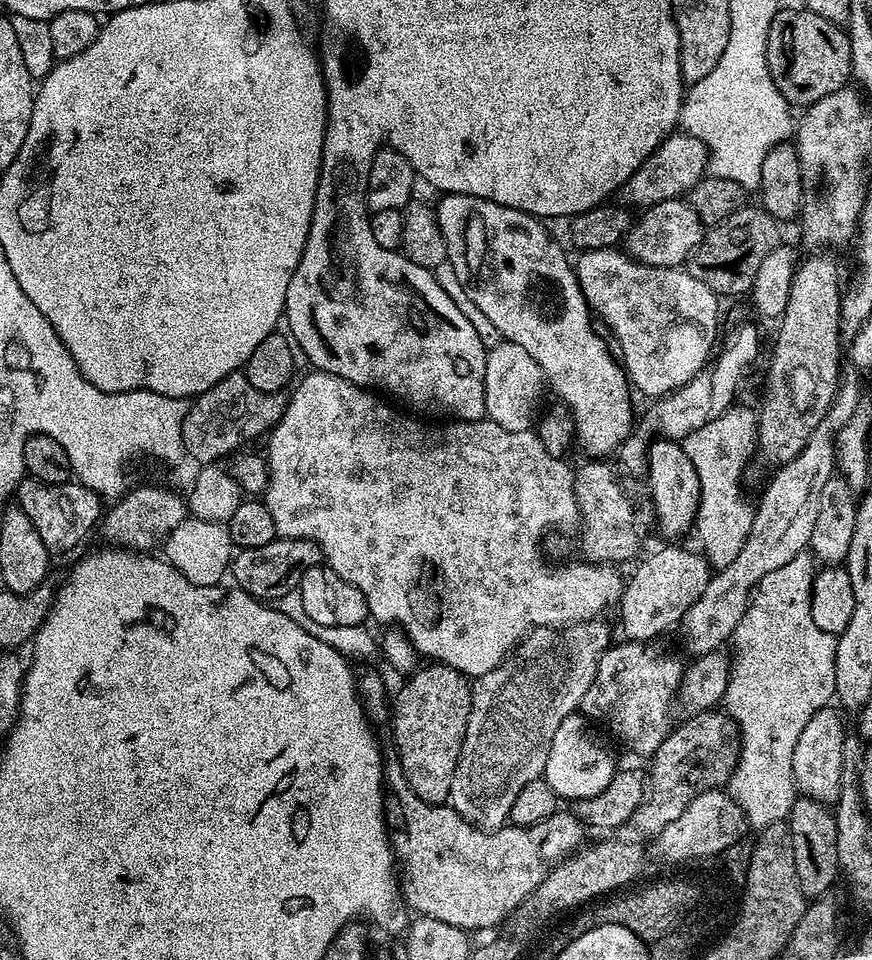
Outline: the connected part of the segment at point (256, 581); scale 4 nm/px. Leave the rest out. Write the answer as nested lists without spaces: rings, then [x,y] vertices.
[[[277,538],[266,542],[266,546],[261,548],[241,548],[233,555],[232,563],[230,565],[230,576],[235,587],[239,588],[241,592],[250,594],[255,600],[262,600],[265,602],[280,602],[283,596],[288,596],[297,591],[300,587],[299,575],[311,568],[321,567],[324,559],[324,551],[313,542],[313,540],[303,540],[302,538]]]

